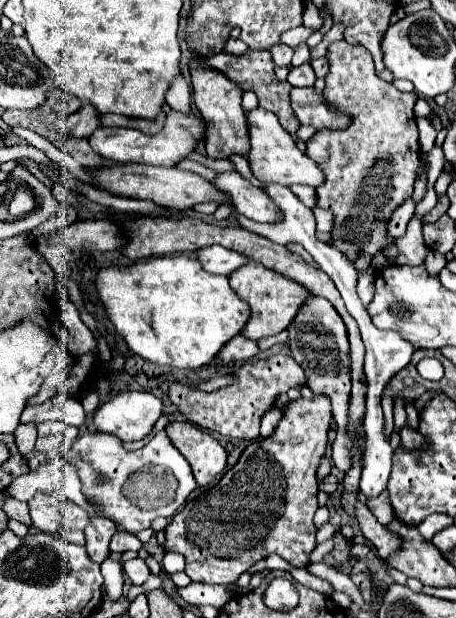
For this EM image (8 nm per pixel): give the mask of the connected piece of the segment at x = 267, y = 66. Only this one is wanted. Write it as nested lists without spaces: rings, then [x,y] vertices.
[[[225,51],[213,55],[207,59],[209,67],[215,67],[217,71],[225,73],[229,79],[237,81],[243,85],[243,91],[255,91],[257,97],[259,97],[259,105],[271,113],[275,113],[283,125],[283,129],[287,133],[291,133],[295,137],[295,131],[299,129],[299,121],[295,119],[293,111],[291,111],[291,105],[289,105],[289,91],[291,91],[291,85],[287,81],[279,81],[275,77],[275,63],[273,63],[273,57],[271,57],[271,51],[245,51],[243,55],[235,57],[235,55],[229,55]]]

